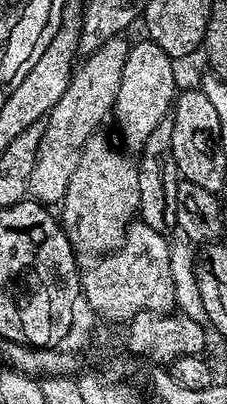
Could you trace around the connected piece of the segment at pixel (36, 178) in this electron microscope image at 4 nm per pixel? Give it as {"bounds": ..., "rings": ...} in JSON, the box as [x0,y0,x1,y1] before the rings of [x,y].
{"bounds":[29,37,131,204],"rings":[[[126,37],[103,41],[100,49],[81,60],[74,76],[70,78],[68,89],[64,89],[60,101],[52,105],[50,114],[45,118],[46,132],[40,141],[38,160],[30,178],[29,194],[39,204],[61,204],[68,181],[72,181],[72,173],[80,161],[80,153],[86,150],[86,142],[114,110],[116,93],[120,89],[120,73],[124,69],[124,61],[128,61],[131,46],[131,40],[126,40]]]}

